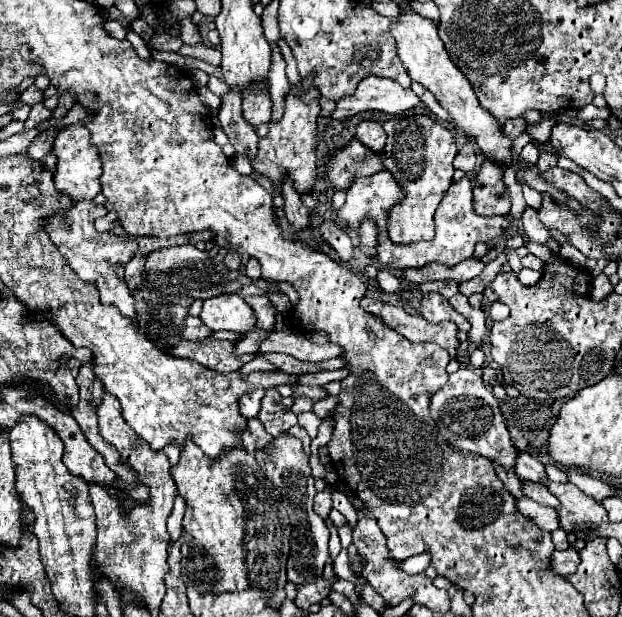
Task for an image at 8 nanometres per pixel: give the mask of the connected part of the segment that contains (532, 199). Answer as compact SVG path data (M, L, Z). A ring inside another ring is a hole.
M520 183L520 186L522 188L526 204L528 204L529 207L534 208L535 210L538 210L542 202L542 197L540 196L540 194L525 183Z

